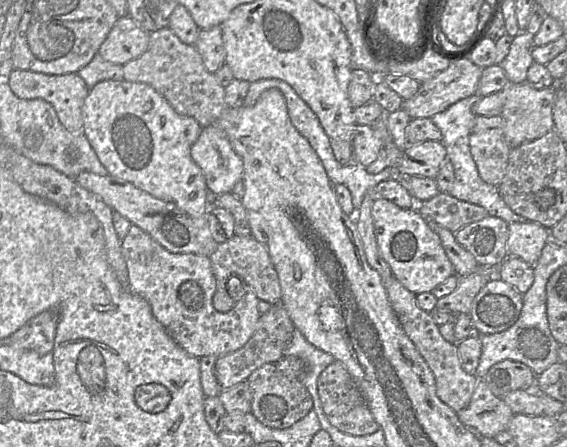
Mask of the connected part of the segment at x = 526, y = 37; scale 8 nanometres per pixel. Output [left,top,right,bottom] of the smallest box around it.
[500,31,534,84]

